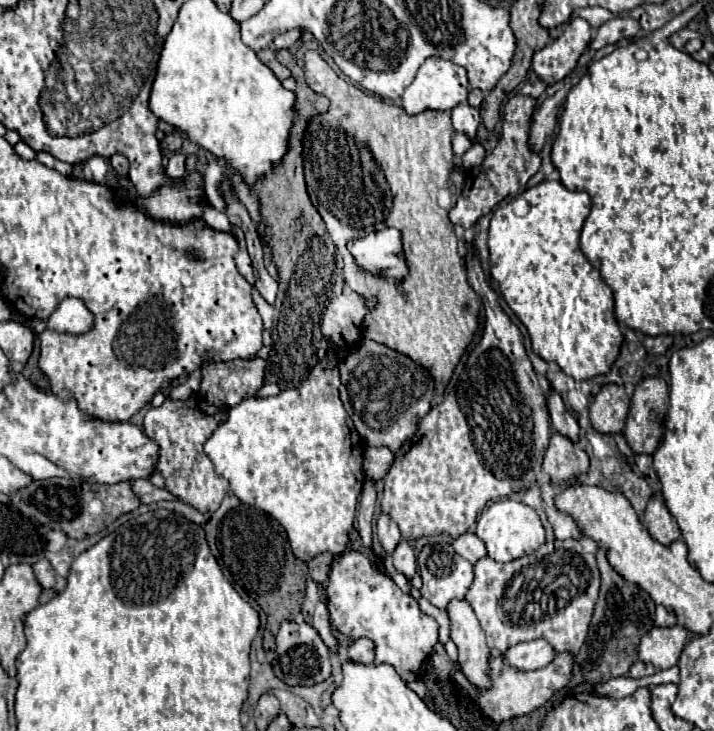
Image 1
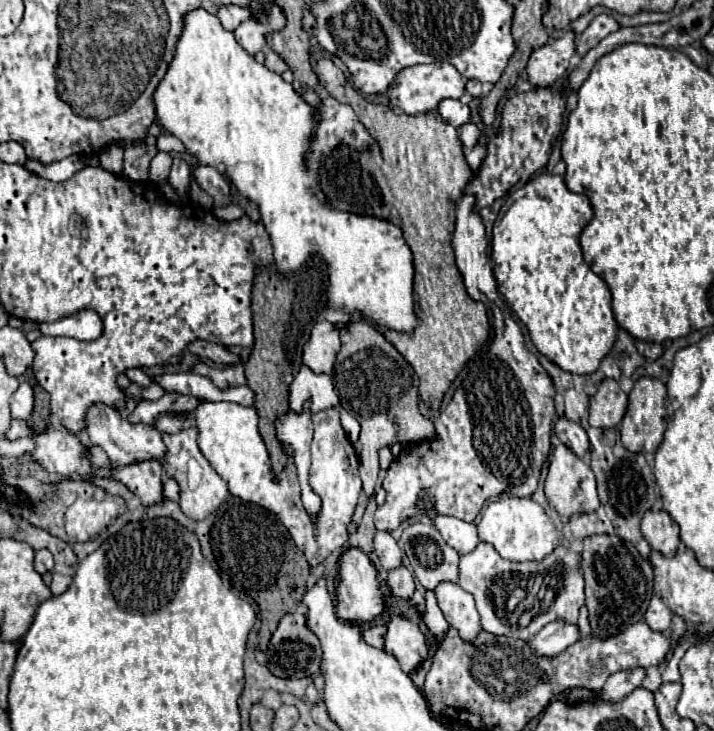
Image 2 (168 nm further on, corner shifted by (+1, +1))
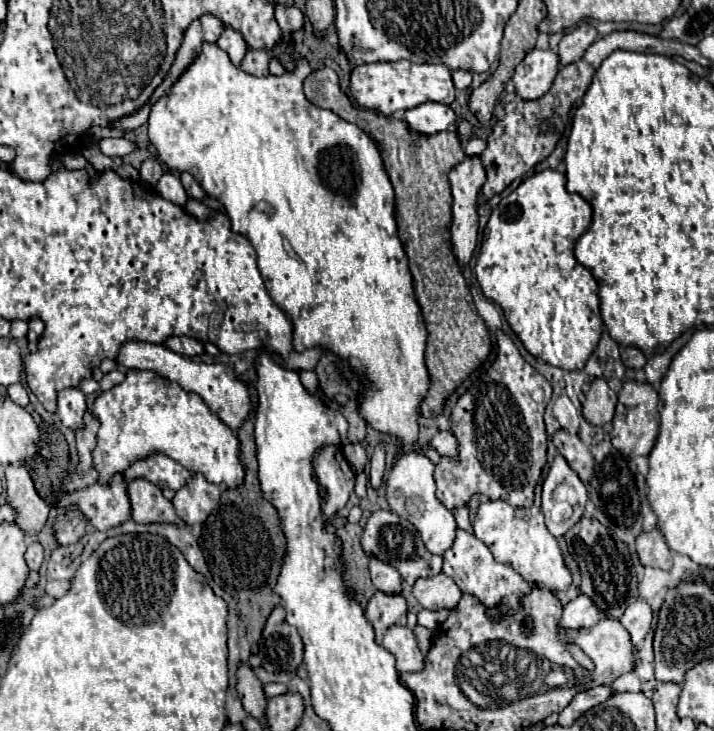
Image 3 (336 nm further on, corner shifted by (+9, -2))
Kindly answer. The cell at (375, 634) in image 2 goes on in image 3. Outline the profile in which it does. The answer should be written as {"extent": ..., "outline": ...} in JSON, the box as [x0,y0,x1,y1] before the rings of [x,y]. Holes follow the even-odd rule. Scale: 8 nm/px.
{"extent":[365,592,407,644],"outline":[[[377,592],[369,600],[365,614],[375,628],[375,642],[381,644],[381,638],[389,626],[393,626],[395,622],[399,622],[399,626],[405,626],[407,604],[403,596],[389,596],[389,594]]]}

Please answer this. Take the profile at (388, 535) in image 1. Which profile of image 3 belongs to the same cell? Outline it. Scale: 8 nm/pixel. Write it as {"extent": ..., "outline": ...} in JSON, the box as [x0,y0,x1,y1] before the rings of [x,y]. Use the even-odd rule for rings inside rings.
{"extent":[369,556,401,594],"outline":[[[371,556],[369,560],[371,560],[369,570],[371,570],[373,586],[377,590],[385,592],[385,594],[401,594],[401,576],[399,576],[399,572],[393,566],[377,560],[375,556]]]}

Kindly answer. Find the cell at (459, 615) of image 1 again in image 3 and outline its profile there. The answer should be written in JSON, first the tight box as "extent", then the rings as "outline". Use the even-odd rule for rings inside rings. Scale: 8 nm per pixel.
{"extent":[413,572,461,610],"outline":[[[439,572],[437,576],[417,580],[417,584],[413,584],[413,596],[427,610],[453,610],[461,598],[461,590],[449,576]]]}

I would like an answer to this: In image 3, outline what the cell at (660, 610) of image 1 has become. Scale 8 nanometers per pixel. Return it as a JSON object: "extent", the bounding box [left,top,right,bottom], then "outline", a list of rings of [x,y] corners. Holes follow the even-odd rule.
{"extent":[619,602,651,650],"outline":[[[633,602],[631,606],[627,606],[627,610],[619,618],[619,622],[631,634],[633,650],[637,650],[639,644],[643,642],[645,634],[649,632],[649,624],[651,624],[651,608],[649,608],[649,604],[645,604],[645,602]]]}

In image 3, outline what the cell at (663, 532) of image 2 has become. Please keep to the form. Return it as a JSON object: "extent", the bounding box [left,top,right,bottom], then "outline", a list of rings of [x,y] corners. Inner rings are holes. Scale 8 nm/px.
{"extent":[637,530,671,570],"outline":[[[659,530],[643,532],[637,538],[637,554],[639,562],[643,566],[657,566],[661,570],[671,570],[671,550],[667,548],[667,542]]]}

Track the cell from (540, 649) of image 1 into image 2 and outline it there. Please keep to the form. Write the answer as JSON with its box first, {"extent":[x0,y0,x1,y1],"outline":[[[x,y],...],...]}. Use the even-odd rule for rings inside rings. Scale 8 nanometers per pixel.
{"extent":[529,621,579,657],"outline":[[[553,621],[537,633],[529,641],[529,647],[535,657],[557,657],[563,653],[569,645],[573,645],[579,639],[579,627],[577,625],[567,625],[563,621]]]}

